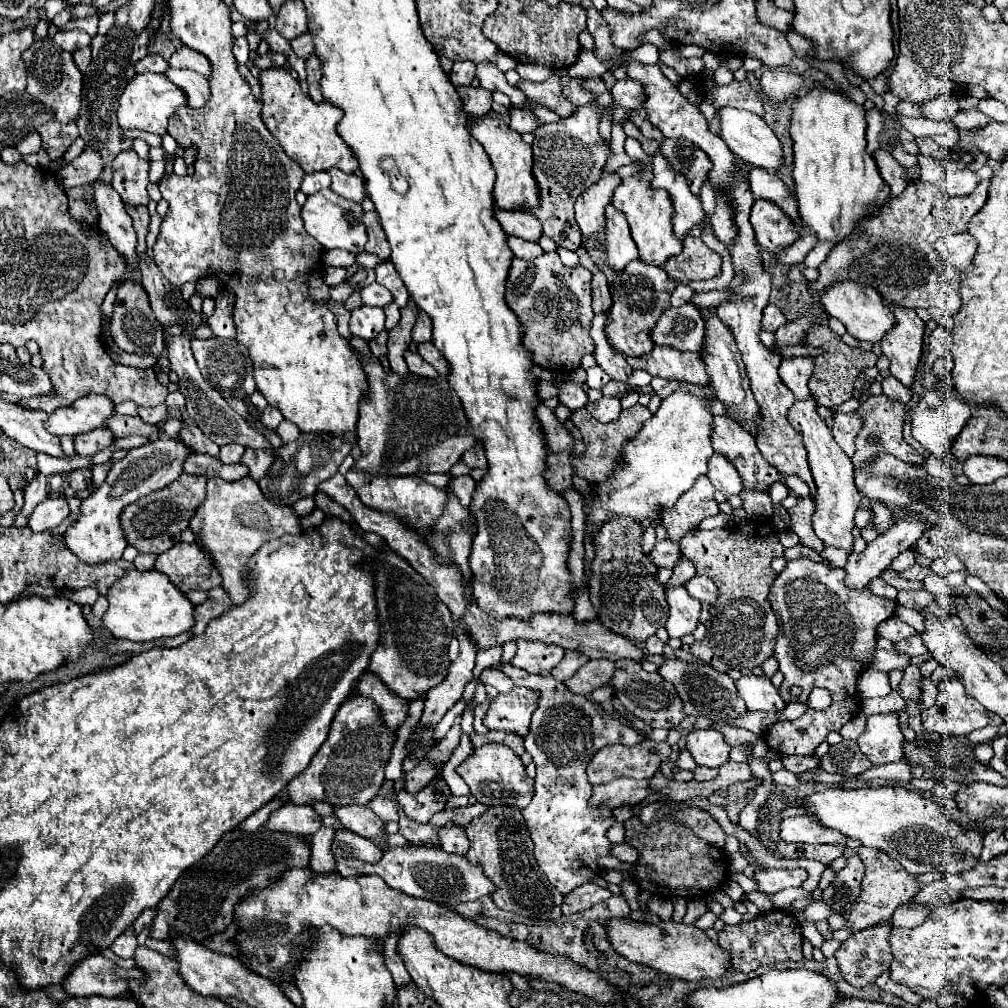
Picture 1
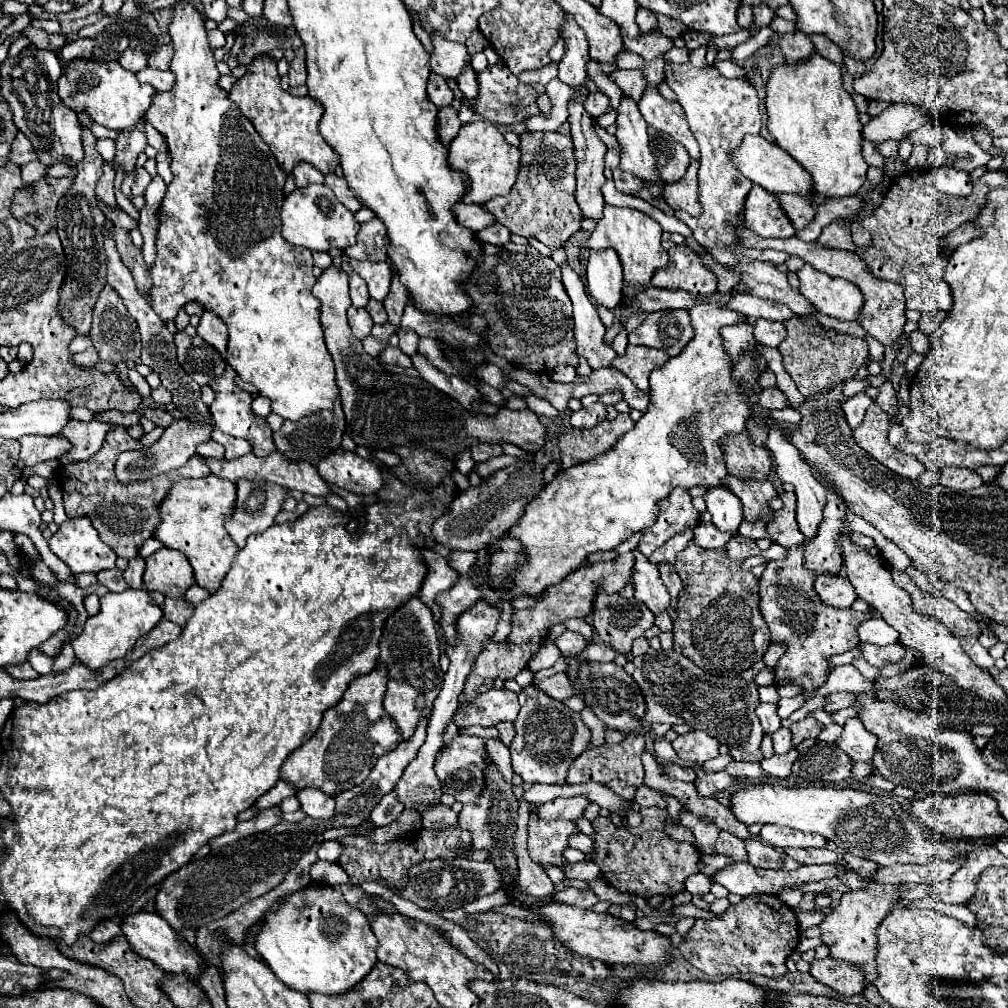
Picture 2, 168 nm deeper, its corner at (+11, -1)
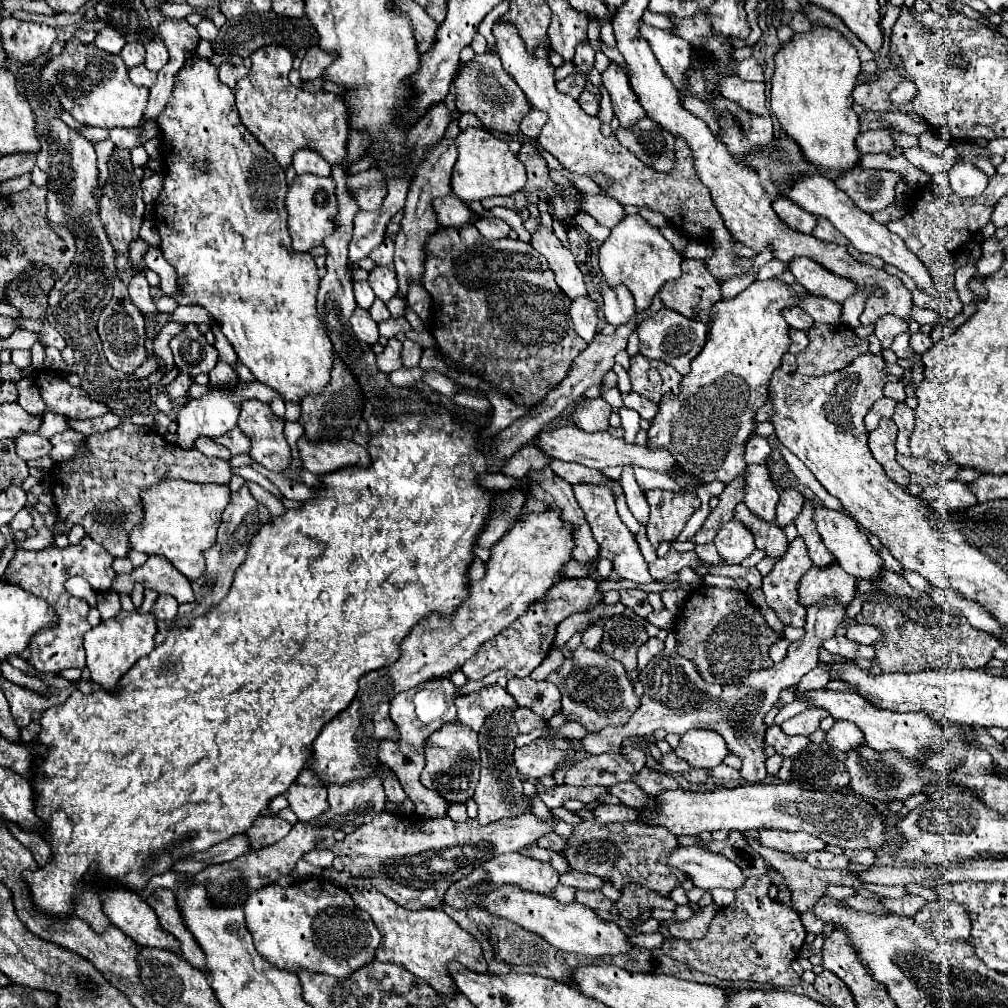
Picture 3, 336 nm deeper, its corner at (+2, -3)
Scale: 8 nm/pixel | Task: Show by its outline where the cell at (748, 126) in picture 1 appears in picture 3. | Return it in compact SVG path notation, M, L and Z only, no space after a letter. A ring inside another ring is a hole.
M820 174L804 176L802 180L798 178L790 188L786 188L786 196L788 196L790 200L794 200L794 202L796 202L800 208L804 208L806 212L830 220L830 222L848 238L848 242L850 242L858 252L882 258L886 264L892 264L892 266L896 266L898 270L902 270L904 274L908 274L908 276L916 282L916 288L920 288L922 292L926 292L926 294L930 294L930 296L938 296L938 290L934 288L934 282L932 282L926 266L920 262L920 258L914 256L914 254L906 248L906 244L904 244L894 232L890 232L884 224L878 224L870 214L862 212L830 178L820 176Z

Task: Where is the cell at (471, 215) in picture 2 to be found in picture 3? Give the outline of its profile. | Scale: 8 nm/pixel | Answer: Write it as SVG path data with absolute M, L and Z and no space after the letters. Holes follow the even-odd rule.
M448 194L446 198L432 200L432 206L434 206L434 212L436 212L438 222L442 226L456 226L458 228L458 226L470 224L472 210L462 200L458 200L458 196L454 196L454 194Z

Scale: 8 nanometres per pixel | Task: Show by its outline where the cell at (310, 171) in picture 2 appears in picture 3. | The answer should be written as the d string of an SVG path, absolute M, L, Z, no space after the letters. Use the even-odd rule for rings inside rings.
M300 148L298 152L294 152L294 160L292 166L296 170L296 174L316 174L316 176L330 176L330 164L318 156L318 152L310 150L310 148Z

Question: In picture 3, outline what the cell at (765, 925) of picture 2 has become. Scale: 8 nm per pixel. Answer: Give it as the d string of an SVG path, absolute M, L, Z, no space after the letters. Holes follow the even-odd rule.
M768 876L748 878L746 884L736 890L736 900L716 912L704 938L690 942L668 938L662 942L660 950L674 960L684 962L698 972L718 976L720 980L748 980L772 984L776 988L800 984L800 976L790 968L790 962L800 956L806 930L794 908L768 898L770 884Z

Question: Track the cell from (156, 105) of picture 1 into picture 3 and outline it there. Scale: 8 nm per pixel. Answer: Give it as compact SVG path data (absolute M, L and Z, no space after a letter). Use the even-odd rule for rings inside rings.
M70 38L62 54L50 58L42 66L42 78L52 84L52 92L58 96L62 108L86 126L108 130L138 126L148 104L148 88L134 86L128 80L120 56L102 52L94 44L82 44L78 38Z

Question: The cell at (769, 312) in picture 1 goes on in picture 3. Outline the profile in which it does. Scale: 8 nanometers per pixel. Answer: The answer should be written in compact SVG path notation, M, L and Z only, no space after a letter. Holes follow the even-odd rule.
M792 328L790 330L790 340L792 340L792 344L790 344L788 352L792 352L792 354L798 354L798 352L802 352L808 346L808 336L802 330L794 330Z

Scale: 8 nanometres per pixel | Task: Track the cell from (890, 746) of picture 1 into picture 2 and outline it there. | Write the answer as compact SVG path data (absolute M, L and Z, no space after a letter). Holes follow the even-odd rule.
M855 716L845 722L843 734L835 740L835 744L853 760L853 762L871 762L875 748L877 748L877 736L869 734L865 730L863 722Z

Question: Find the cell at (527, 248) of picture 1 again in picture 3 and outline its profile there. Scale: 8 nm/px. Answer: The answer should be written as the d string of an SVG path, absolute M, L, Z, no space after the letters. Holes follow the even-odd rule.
M480 218L474 222L474 226L478 228L478 232L488 238L488 240L498 240L498 238L506 238L510 232L510 226L500 220L500 218Z

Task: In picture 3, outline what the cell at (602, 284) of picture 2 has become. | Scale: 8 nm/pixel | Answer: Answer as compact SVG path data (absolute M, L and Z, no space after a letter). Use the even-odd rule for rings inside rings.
M626 286L606 288L606 290L602 290L602 298L604 298L604 318L614 328L630 322L632 316L636 314L634 298L626 290Z

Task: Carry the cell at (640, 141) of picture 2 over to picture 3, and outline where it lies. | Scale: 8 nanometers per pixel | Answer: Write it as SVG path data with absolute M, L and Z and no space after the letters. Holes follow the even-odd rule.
M610 62L608 68L602 72L602 82L610 94L614 114L618 116L618 120L624 128L634 126L640 118L646 116L644 108L640 106L636 94L630 88L630 82L628 82L626 74L622 72L620 64Z

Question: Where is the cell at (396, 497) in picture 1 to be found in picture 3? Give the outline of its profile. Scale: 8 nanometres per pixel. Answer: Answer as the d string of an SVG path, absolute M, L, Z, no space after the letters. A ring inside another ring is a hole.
M300 436L298 452L302 458L302 466L318 476L336 472L344 466L370 464L366 448L352 440L322 440L322 444L310 444L306 436Z

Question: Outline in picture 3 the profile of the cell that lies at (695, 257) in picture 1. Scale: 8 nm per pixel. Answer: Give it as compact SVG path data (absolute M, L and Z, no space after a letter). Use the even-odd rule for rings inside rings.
M682 260L680 280L660 290L662 304L690 320L710 322L710 308L720 300L720 284L700 260Z

